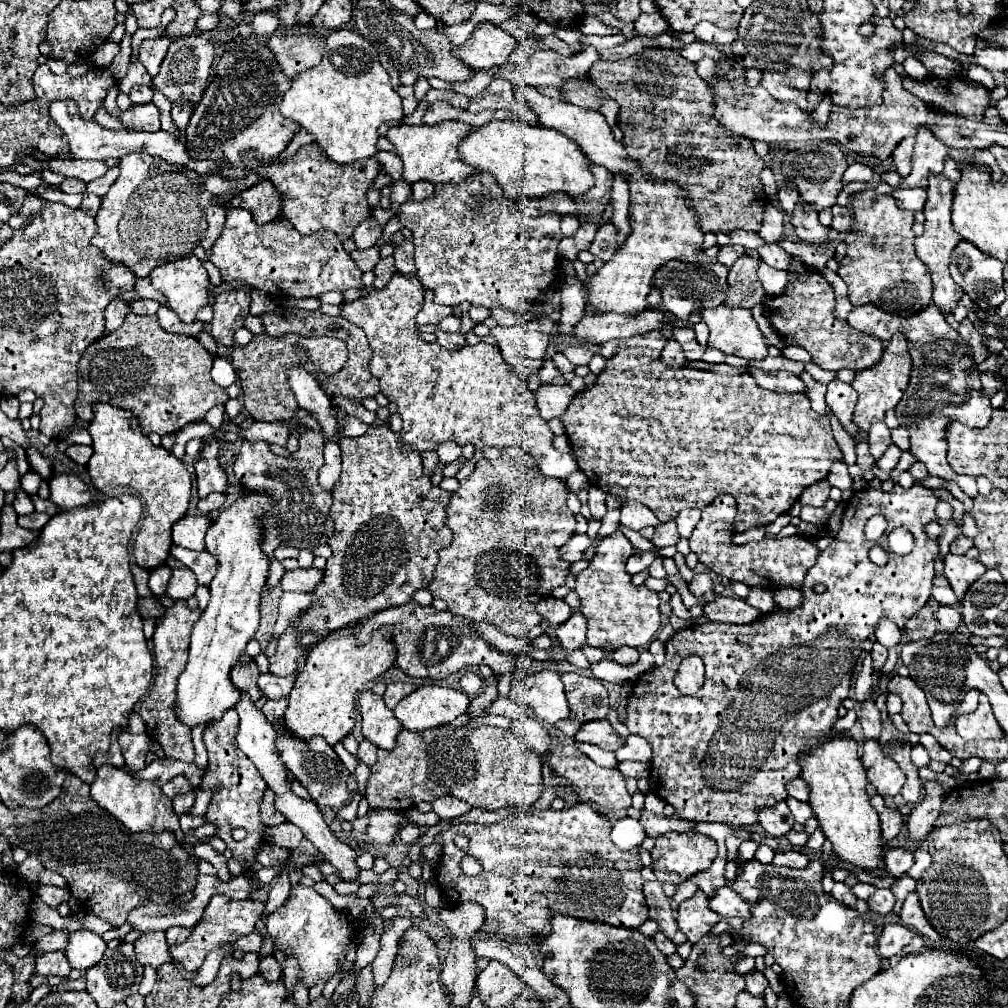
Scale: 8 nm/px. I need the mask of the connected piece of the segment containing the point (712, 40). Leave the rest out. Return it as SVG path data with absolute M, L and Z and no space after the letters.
M699 22L693 30L695 38L699 42L707 42L713 46L727 46L737 38L737 32L727 32L727 30L719 30L715 24L711 22Z

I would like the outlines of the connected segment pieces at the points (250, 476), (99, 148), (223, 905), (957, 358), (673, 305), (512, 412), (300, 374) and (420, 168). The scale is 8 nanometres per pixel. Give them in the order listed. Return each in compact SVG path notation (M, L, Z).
M307 430L307 434L299 440L299 450L293 458L275 456L269 450L269 444L263 440L249 442L243 440L241 450L233 462L233 472L237 482L243 488L267 488L267 492L275 492L279 496L279 504L275 512L267 516L267 554L273 558L273 550L279 544L289 544L295 548L313 548L319 544L327 544L333 524L329 518L331 508L331 492L325 492L317 482L317 470L323 466L323 436Z
M59 100L59 102L53 102L49 106L49 116L55 120L55 124L67 134L69 138L69 146L71 146L71 152L75 158L95 158L95 160L107 160L107 158L115 158L115 160L121 160L123 156L127 154L133 154L133 152L145 152L149 156L159 156L171 164L187 164L191 170L195 170L197 174L209 174L215 170L215 164L211 162L195 162L187 156L187 150L181 142L177 142L169 132L163 132L163 130L157 130L157 132L137 132L137 130L109 130L109 128L103 128L99 126L97 122L91 122L91 120L85 120L81 114L79 114L79 108L73 100Z
M213 896L211 902L207 904L205 908L205 914L203 918L197 922L197 926L191 930L189 938L181 944L173 944L169 946L169 954L175 962L179 962L183 966L183 970L187 972L197 972L207 956L207 952L215 950L219 944L223 942L233 942L237 940L239 936L245 936L249 934L253 928L255 928L255 922L257 918L263 914L263 902L257 902L257 900L231 900L229 896Z
M863 304L851 310L847 322L853 328L859 328L871 336L881 340L890 340L895 332L903 332L909 341L909 353L912 358L910 382L897 404L897 420L903 428L907 428L911 438L909 452L923 462L929 470L929 476L941 476L945 480L957 482L965 494L971 498L977 496L977 488L971 476L959 476L947 462L947 440L945 426L953 420L959 420L970 428L985 428L991 418L989 398L981 392L979 370L971 356L971 346L967 342L959 344L959 334L951 328L945 316L937 306L929 304L923 310L917 310L911 316L899 316L877 308L875 304Z
M669 260L661 268L655 270L653 274L653 290L659 288L661 292L661 302L663 308L673 314L679 320L687 320L693 310L703 310L703 308L717 308L723 306L725 292L729 290L727 282L727 272L729 268L715 262L715 264L689 264L683 260Z
M401 272L393 274L389 284L383 290L375 290L369 296L359 298L352 302L343 302L341 316L359 326L373 348L373 358L369 362L369 370L373 376L379 378L381 392L391 398L399 414L403 418L403 430L401 440L405 444L411 444L413 450L425 452L435 450L439 442L453 440L457 444L471 442L475 448L481 446L510 448L519 446L523 452L531 454L535 458L535 464L547 478L561 478L567 480L569 474L577 472L577 460L569 454L563 454L555 450L553 454L553 432L549 430L547 420L539 416L539 408L535 404L533 392L529 392L527 382L517 376L507 362L503 362L503 356L497 346L479 342L475 346L465 346L463 350L445 350L439 344L423 342L417 336L417 326L413 322L415 314L421 310L423 304L423 284L417 276L405 276Z
M287 366L287 382L297 398L299 408L313 412L327 436L335 436L337 424L331 414L331 398L319 388L317 380L301 366Z
M439 122L435 126L419 124L397 124L391 126L385 134L385 138L395 146L397 156L403 162L403 180L409 184L415 184L419 180L427 180L431 184L437 182L459 182L465 180L469 174L475 174L477 170L463 164L461 158L457 156L457 146L471 132L469 124L459 124L459 122Z

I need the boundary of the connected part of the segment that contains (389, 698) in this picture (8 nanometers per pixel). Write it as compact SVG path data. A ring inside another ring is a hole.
M391 682L389 686L387 686L387 690L385 690L385 694L383 694L383 698L385 698L385 704L387 704L387 708L395 708L395 704L401 700L401 698L405 698L407 694L411 694L415 690L415 686L413 684L409 684L409 682Z

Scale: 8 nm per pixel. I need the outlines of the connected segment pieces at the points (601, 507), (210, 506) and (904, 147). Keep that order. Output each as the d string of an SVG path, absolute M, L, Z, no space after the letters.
M591 486L588 490L588 506L591 515L601 521L603 515L607 512L605 497L607 493L603 492L597 486Z
M213 492L213 494L205 496L205 498L199 498L197 508L199 508L203 514L209 514L209 512L213 512L213 510L219 510L219 508L223 506L223 502L225 502L225 494Z
M905 138L905 140L901 140L901 142L897 144L895 152L891 154L895 168L897 168L897 172L899 172L903 178L911 172L911 148L913 148L913 144L915 144L913 138Z

